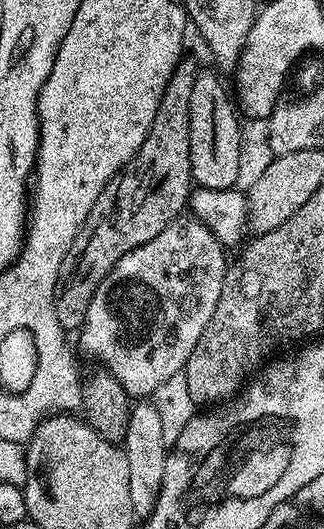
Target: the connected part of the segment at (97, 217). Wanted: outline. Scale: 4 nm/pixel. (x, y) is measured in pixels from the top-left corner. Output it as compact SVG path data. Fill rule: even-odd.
M180 60L161 104L157 104L157 116L147 133L141 148L125 164L109 184L97 196L97 204L89 212L83 227L71 245L61 271L61 285L55 295L57 320L68 332L78 331L85 320L89 300L105 280L105 276L133 248L141 248L157 232L176 221L182 210L188 209L193 189L191 177L191 153L189 152L189 92L193 92L193 80L199 73L200 63Z

